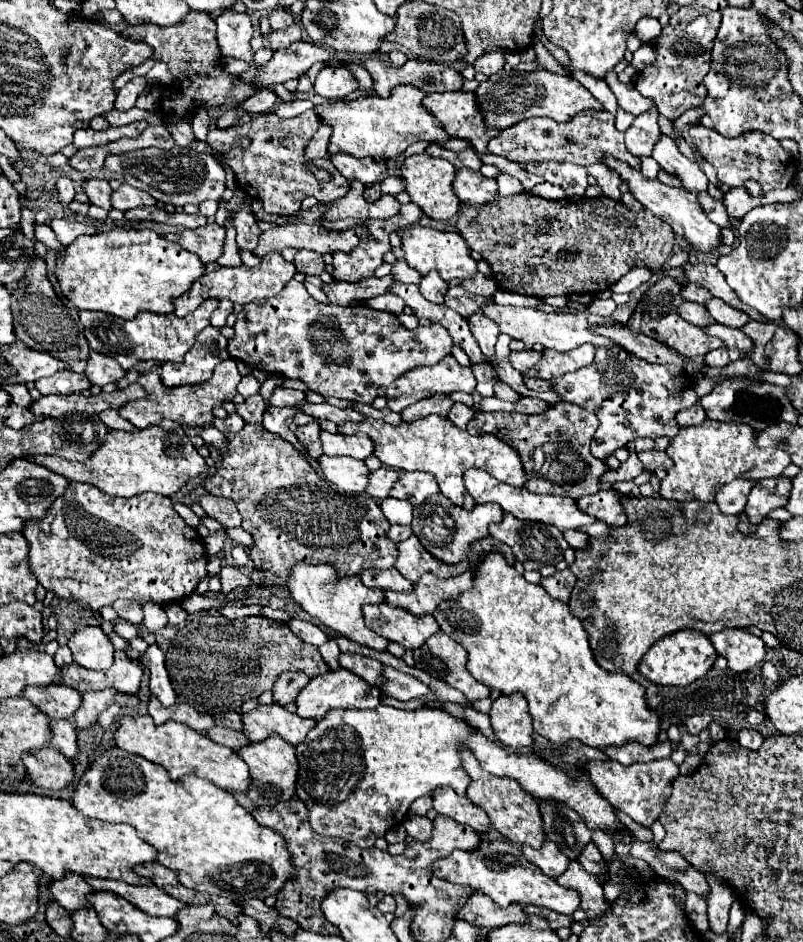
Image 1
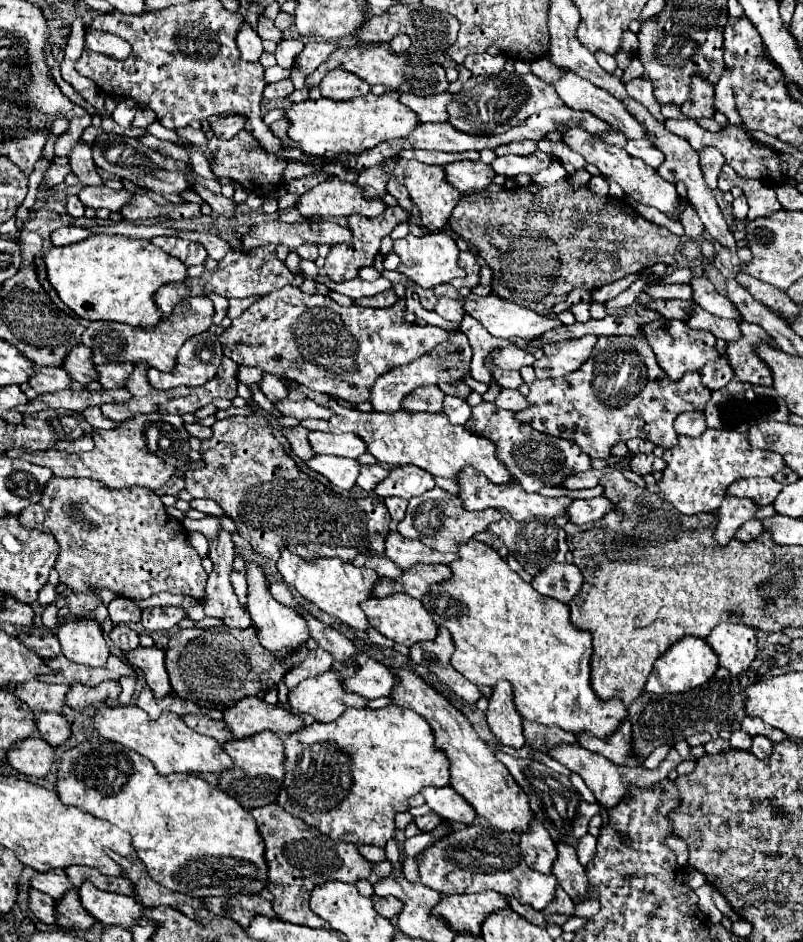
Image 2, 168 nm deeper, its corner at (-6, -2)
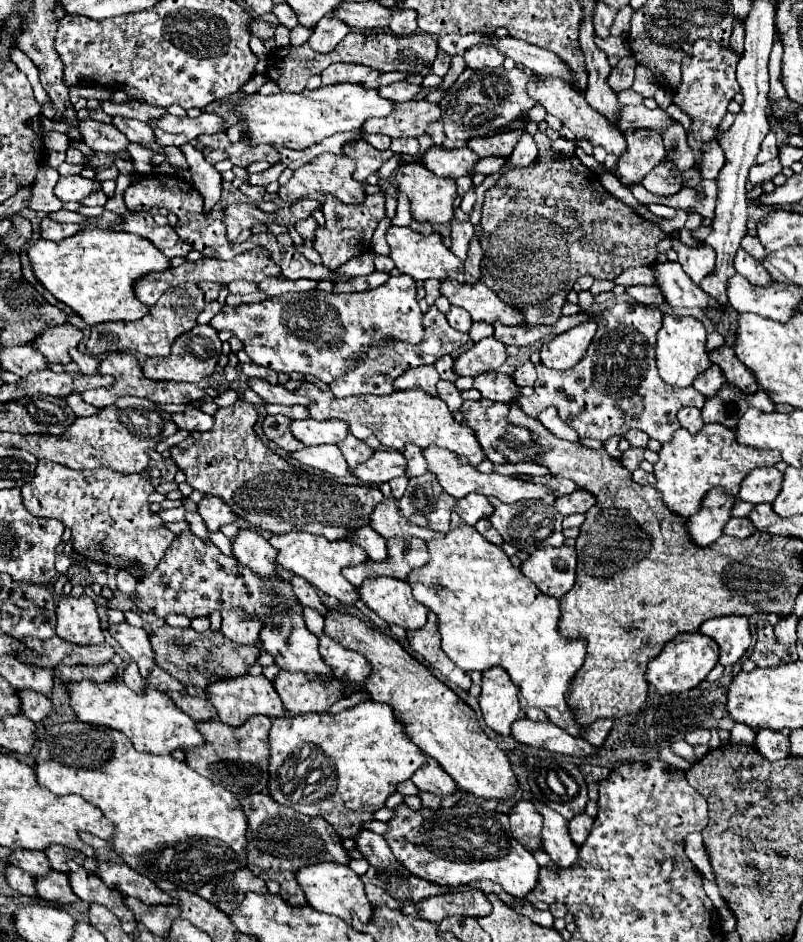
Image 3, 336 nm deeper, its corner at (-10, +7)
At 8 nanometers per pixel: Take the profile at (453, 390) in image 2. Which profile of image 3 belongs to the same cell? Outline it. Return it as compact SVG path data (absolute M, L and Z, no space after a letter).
M442 357L442 361L436 365L436 371L440 373L442 379L456 381L458 375L454 375L454 359L452 357Z

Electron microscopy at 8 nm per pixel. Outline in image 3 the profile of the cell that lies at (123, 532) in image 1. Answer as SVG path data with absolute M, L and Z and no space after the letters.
M40 459L34 481L22 487L22 499L34 517L54 517L72 531L74 553L108 567L138 567L142 569L140 579L144 579L176 539L164 521L150 511L148 497L154 491L152 481L144 475L122 475L110 469L74 471Z

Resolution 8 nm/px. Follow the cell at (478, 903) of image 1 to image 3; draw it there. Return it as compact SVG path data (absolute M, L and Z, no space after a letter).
M470 889L462 893L442 893L438 897L422 899L420 903L412 903L402 909L402 913L440 923L454 915L468 915L468 917L484 917L490 913L492 903L488 901L486 893L480 889Z

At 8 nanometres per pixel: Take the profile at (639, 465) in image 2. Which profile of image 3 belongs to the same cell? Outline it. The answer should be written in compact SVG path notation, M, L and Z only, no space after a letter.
M630 447L628 451L622 453L622 465L626 465L626 469L630 471L634 471L642 459L644 459L644 449L638 449L638 447Z

